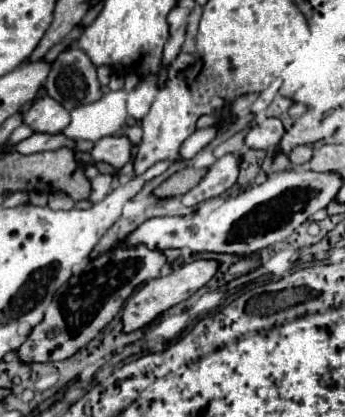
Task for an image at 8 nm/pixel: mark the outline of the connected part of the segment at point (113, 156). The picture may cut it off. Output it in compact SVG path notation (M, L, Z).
M107 136L107 138L101 138L99 142L95 142L91 156L95 162L107 162L113 168L121 168L131 158L129 150L131 150L131 142L127 142L127 138Z

